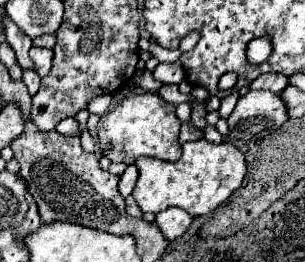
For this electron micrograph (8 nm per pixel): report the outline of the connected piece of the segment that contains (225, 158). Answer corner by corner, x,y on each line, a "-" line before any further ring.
205,139
183,143
183,155
175,163
139,157
135,165
139,169
139,181
133,189
133,197
141,211
159,213
167,207
181,207
193,217
207,215
225,203
229,195
241,187
247,173
245,157
233,143
213,145

